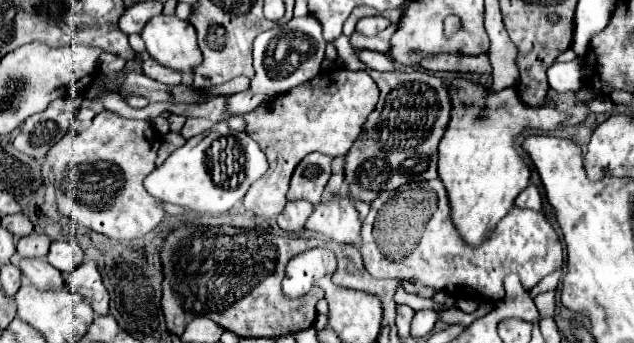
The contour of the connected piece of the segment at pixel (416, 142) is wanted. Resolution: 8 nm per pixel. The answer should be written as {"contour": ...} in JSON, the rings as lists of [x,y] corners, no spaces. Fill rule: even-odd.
{"contour":[[[341,34],[333,46],[339,52],[339,66],[349,70],[365,70],[379,86],[379,102],[363,126],[363,134],[353,142],[345,156],[345,180],[353,200],[371,202],[383,190],[397,190],[403,184],[425,182],[437,176],[437,144],[445,134],[451,118],[451,98],[447,80],[429,72],[375,72],[359,62],[349,38]]]}

